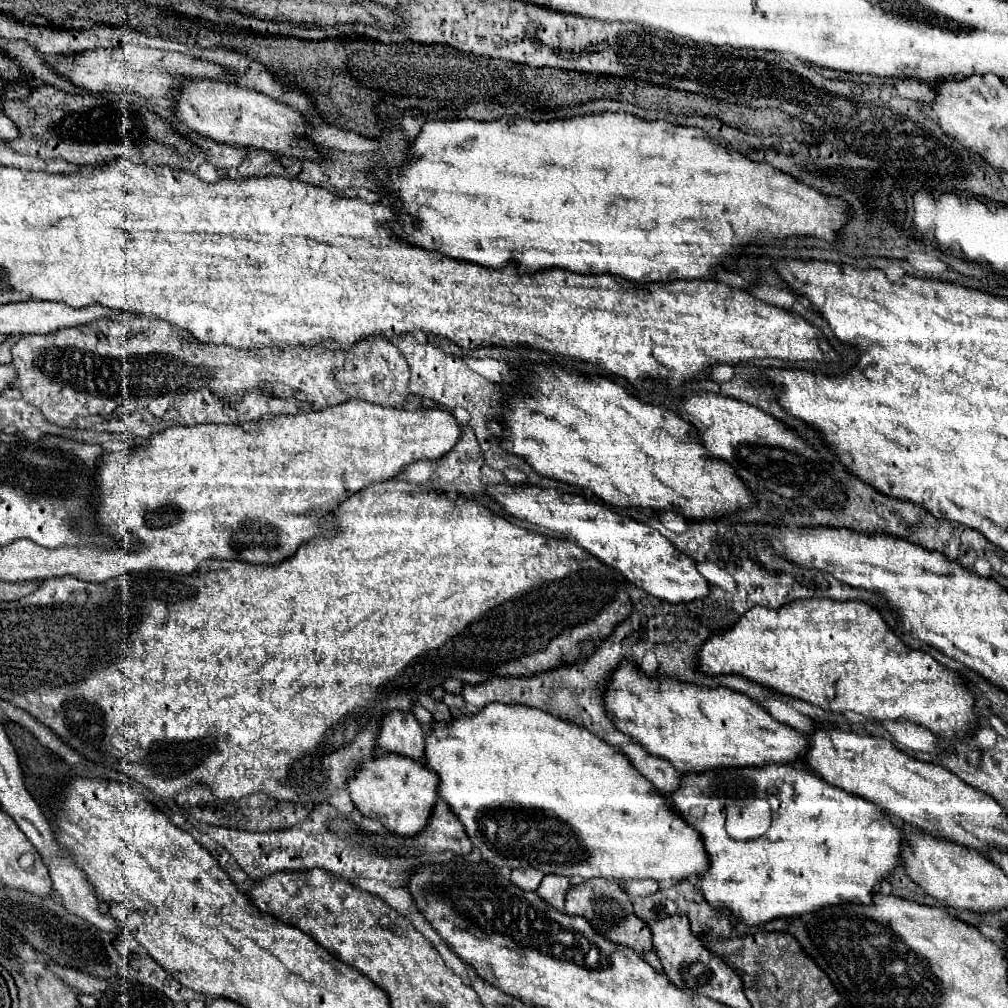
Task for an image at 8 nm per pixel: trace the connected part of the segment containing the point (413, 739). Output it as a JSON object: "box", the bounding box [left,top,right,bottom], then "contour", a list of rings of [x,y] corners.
{"box":[377,711,425,761],"contour":[[[403,711],[389,713],[381,723],[377,745],[387,749],[389,753],[399,753],[415,761],[423,761],[425,757],[423,753],[425,733],[411,711],[409,713],[403,713]]]}

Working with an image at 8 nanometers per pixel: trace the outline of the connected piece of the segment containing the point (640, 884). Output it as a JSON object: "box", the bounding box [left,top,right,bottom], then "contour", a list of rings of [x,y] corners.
{"box":[623,879,659,897],"contour":[[[643,879],[643,881],[625,881],[623,883],[625,891],[631,893],[633,897],[647,897],[647,895],[653,895],[659,891],[659,885],[657,881],[651,881],[651,879]]]}

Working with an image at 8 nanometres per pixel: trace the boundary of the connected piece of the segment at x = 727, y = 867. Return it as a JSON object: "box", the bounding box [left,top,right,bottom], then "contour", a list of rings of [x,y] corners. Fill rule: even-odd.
{"box":[667,765,905,925],"contour":[[[765,765],[761,769],[747,767],[687,773],[681,777],[681,787],[667,797],[671,805],[681,813],[681,817],[695,829],[699,829],[705,851],[709,853],[711,869],[697,881],[699,889],[705,895],[705,901],[717,909],[731,909],[731,913],[747,925],[761,925],[777,917],[799,917],[841,903],[861,901],[865,905],[871,905],[873,893],[877,893],[879,883],[889,879],[893,869],[903,863],[901,851],[905,835],[899,827],[893,825],[891,815],[885,809],[879,809],[877,805],[871,805],[861,797],[851,797],[851,793],[843,793],[843,789],[827,785],[827,781],[819,781],[819,777],[815,777],[807,769],[799,769],[797,765]],[[757,779],[765,779],[767,783],[765,793],[773,801],[773,823],[769,831],[757,839],[735,841],[725,833],[727,801],[741,801],[743,795],[753,797],[753,785],[757,785]]]}

